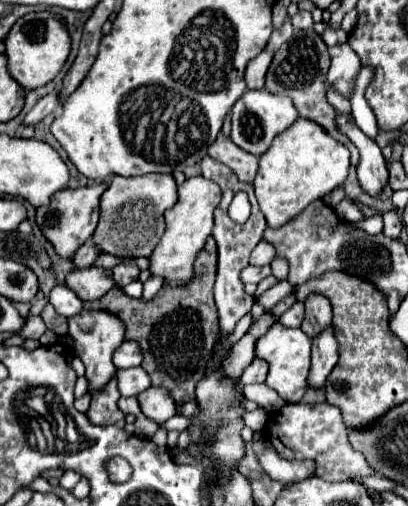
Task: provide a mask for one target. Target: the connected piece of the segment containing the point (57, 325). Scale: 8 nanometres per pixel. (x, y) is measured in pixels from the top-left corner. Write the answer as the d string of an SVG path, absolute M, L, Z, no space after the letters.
M46 304L46 308L42 310L42 320L46 324L46 328L50 328L52 332L56 332L58 336L66 336L68 334L68 322L64 316L60 316L52 304Z

